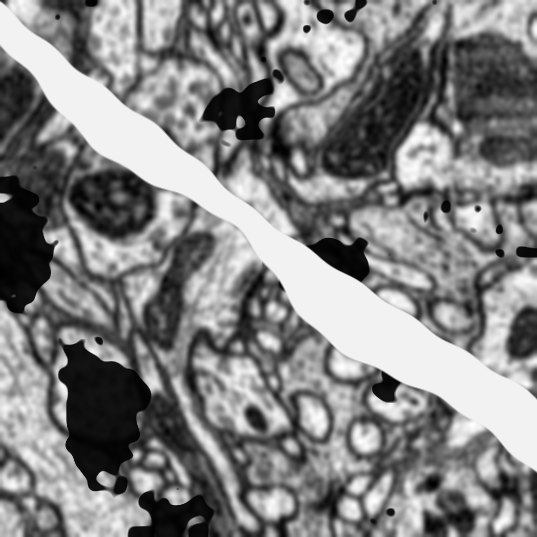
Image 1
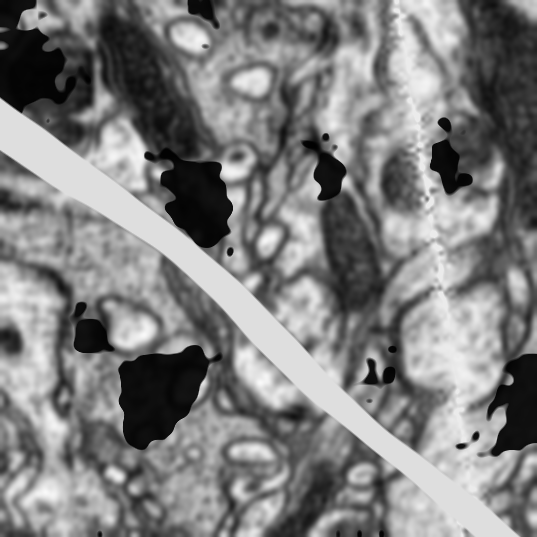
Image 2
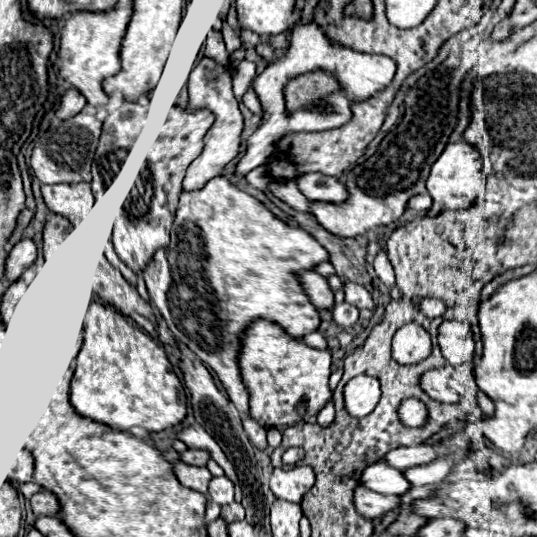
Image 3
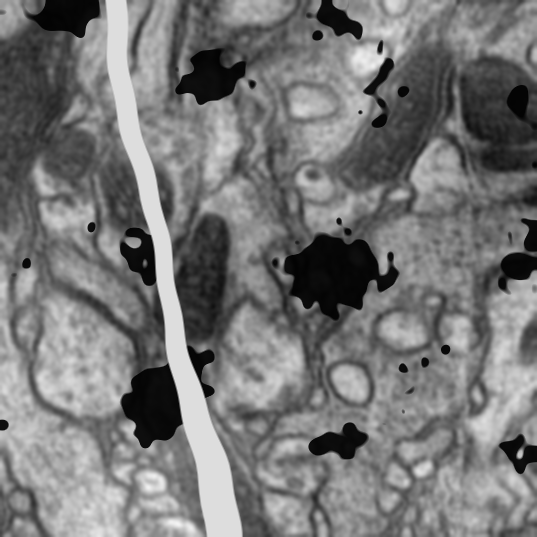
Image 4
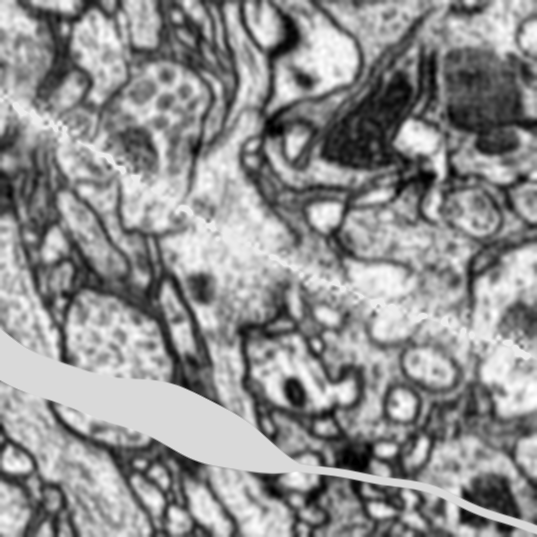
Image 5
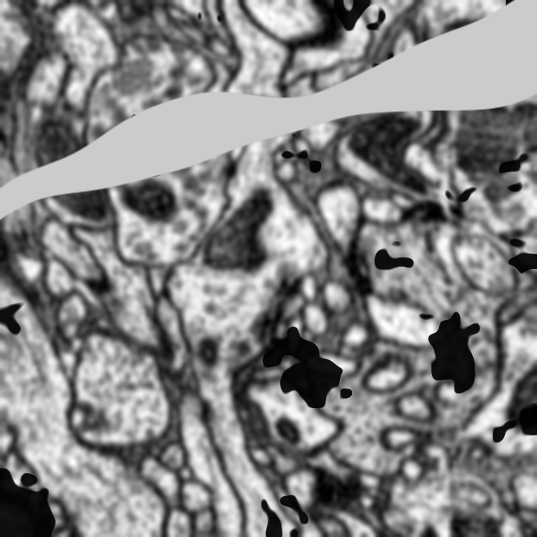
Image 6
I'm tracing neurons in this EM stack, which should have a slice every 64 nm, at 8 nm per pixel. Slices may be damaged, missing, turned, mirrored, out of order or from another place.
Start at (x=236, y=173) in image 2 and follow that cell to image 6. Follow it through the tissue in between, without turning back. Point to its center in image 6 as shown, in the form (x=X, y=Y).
(x=320, y=130)

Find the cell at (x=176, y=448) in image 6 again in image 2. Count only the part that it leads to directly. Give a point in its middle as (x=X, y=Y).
(x=402, y=432)

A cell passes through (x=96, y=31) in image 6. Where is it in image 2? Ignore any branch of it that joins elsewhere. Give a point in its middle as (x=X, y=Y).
(x=438, y=11)

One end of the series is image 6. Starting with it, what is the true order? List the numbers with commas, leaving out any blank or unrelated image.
6, 5, 1, 3, 4, 2

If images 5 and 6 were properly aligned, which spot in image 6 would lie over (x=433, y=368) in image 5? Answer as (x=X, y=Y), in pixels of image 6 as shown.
(x=428, y=412)

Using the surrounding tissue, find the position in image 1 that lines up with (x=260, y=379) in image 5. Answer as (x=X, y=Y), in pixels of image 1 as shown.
(x=223, y=411)

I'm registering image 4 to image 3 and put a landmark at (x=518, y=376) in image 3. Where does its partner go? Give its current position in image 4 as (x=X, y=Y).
(x=520, y=369)

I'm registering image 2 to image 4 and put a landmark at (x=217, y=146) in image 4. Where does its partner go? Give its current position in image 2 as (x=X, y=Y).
(x=335, y=122)

